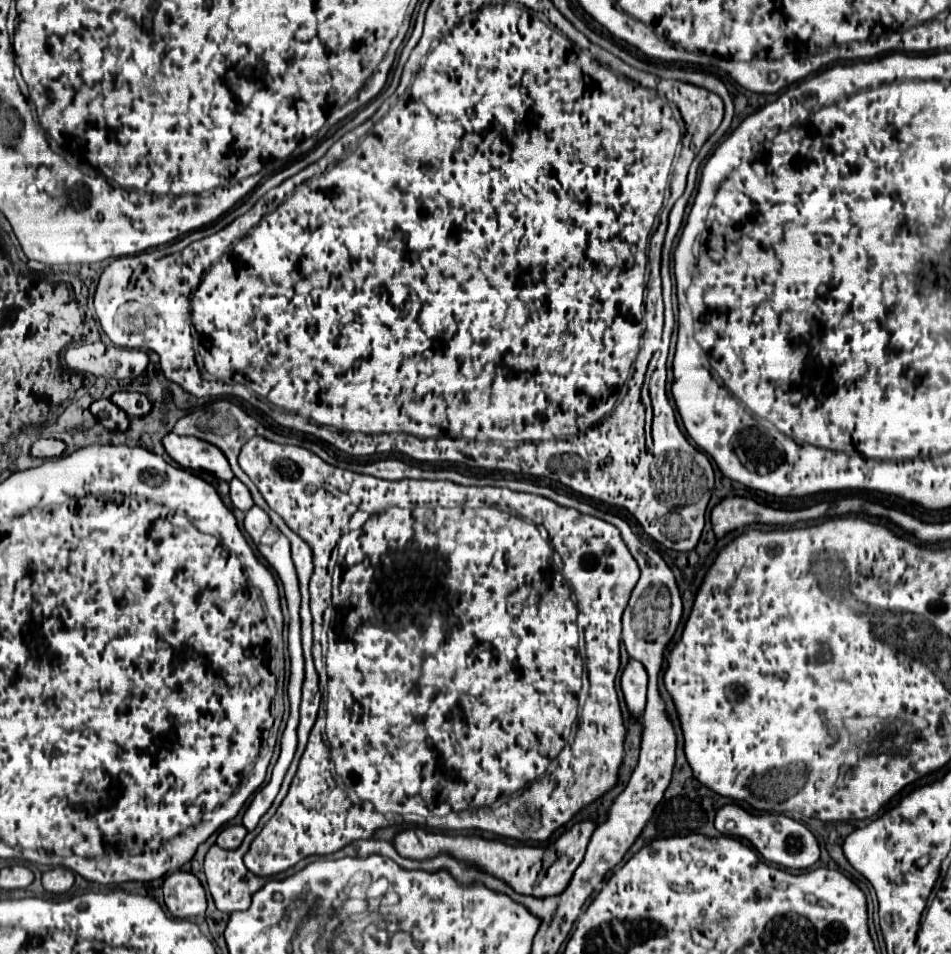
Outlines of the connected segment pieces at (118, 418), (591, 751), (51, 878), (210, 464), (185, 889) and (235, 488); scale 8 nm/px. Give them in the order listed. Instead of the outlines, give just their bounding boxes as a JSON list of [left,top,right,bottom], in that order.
[[91,399,129,431],[239,437,640,877],[43,867,73,893],[163,433,233,481],[163,871,207,919],[229,479,253,511]]

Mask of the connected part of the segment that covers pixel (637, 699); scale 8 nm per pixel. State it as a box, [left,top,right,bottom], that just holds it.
[621,659,647,717]

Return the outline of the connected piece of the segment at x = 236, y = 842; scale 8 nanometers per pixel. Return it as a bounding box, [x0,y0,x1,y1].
[217,825,247,849]

